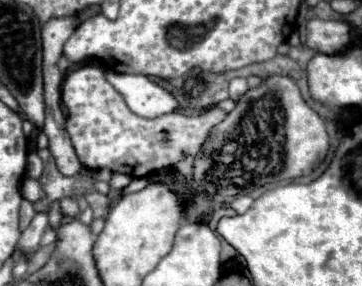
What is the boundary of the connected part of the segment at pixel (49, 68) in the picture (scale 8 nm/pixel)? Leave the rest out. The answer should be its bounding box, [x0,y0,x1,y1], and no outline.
[41,16,79,74]

